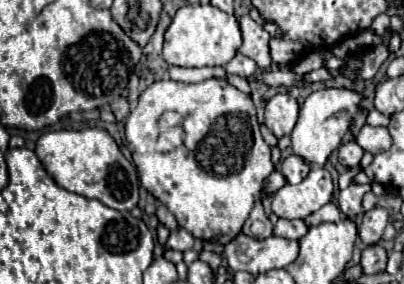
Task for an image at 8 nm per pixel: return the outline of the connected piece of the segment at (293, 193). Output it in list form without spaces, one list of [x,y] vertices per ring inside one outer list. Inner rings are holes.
[[[316,166],[300,184],[286,184],[274,194],[272,212],[286,220],[306,218],[312,212],[320,210],[324,204],[332,202],[332,192],[334,184],[330,172]]]

